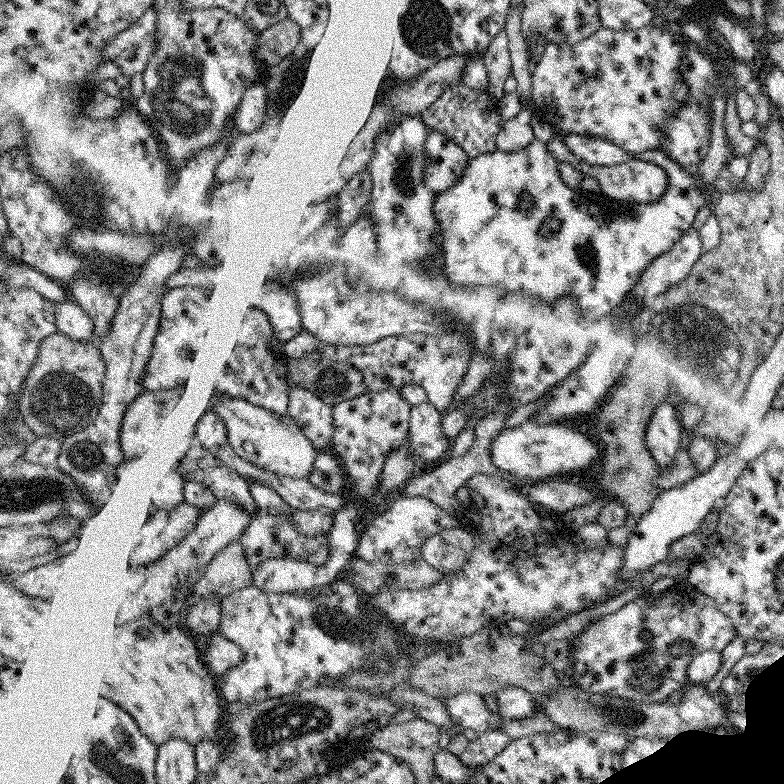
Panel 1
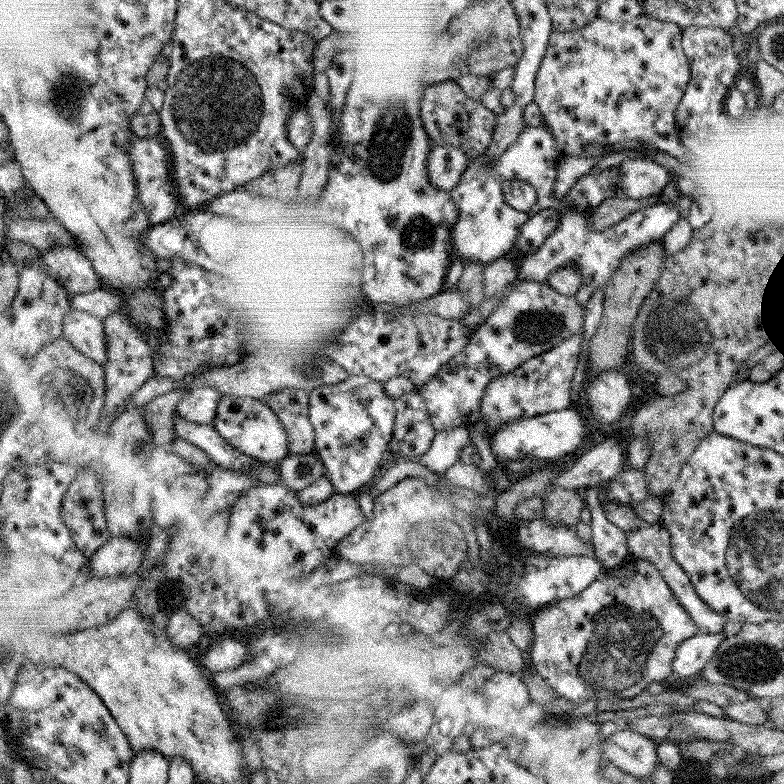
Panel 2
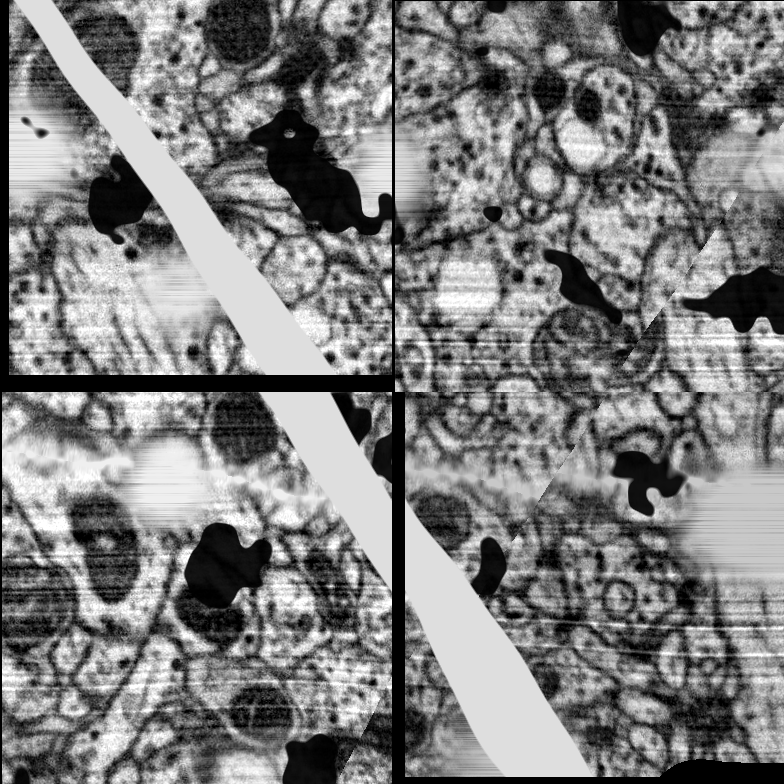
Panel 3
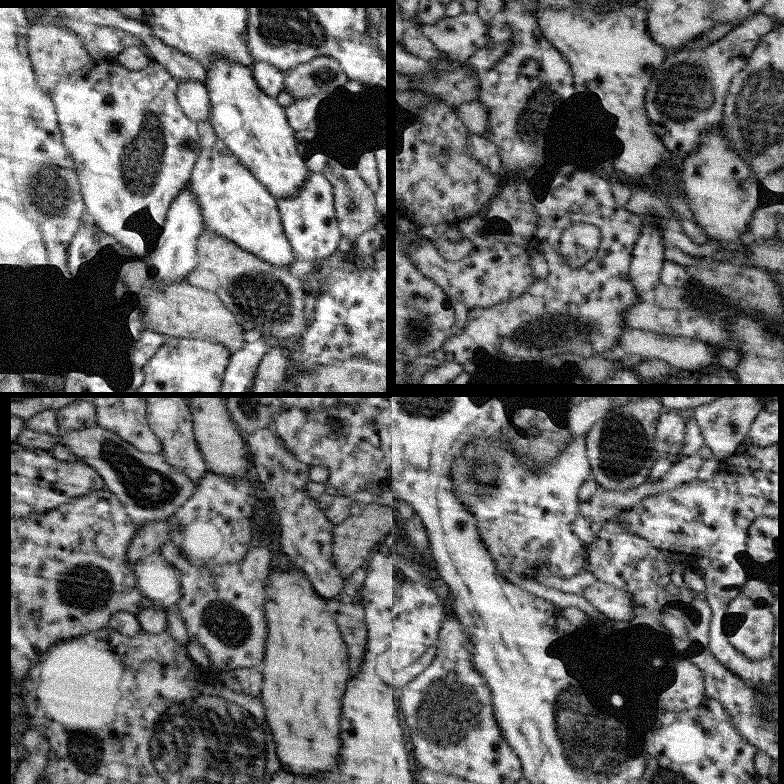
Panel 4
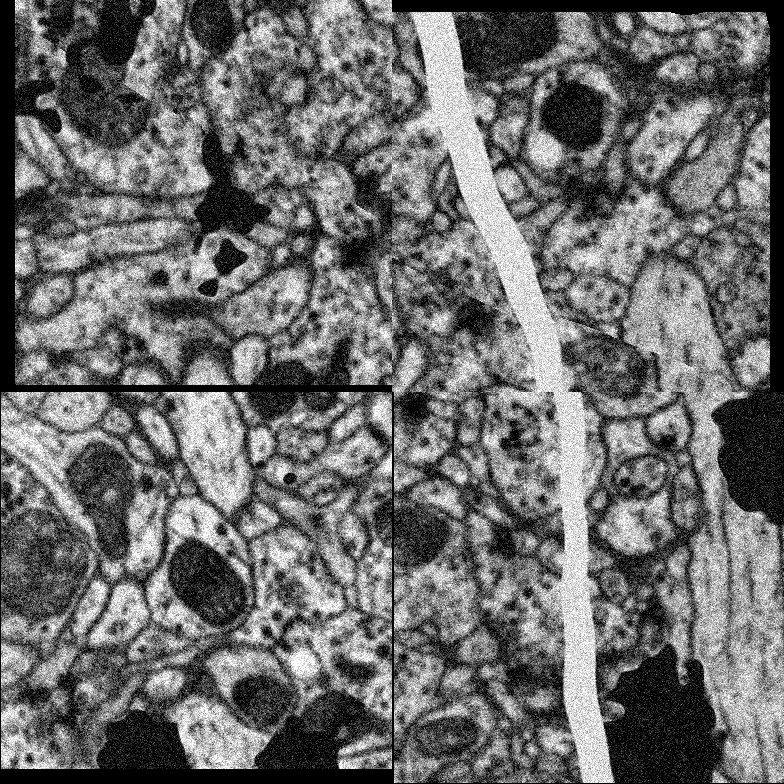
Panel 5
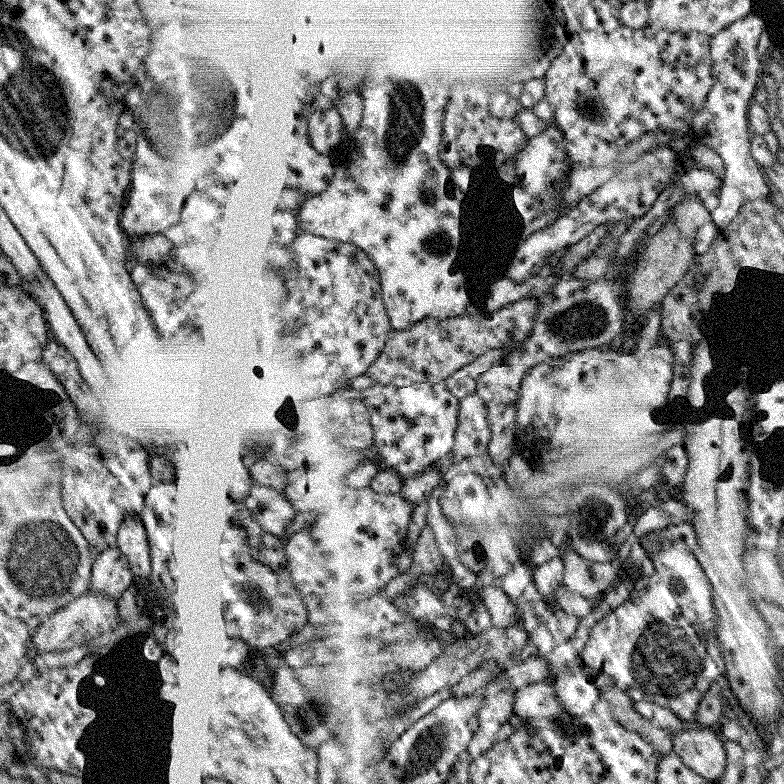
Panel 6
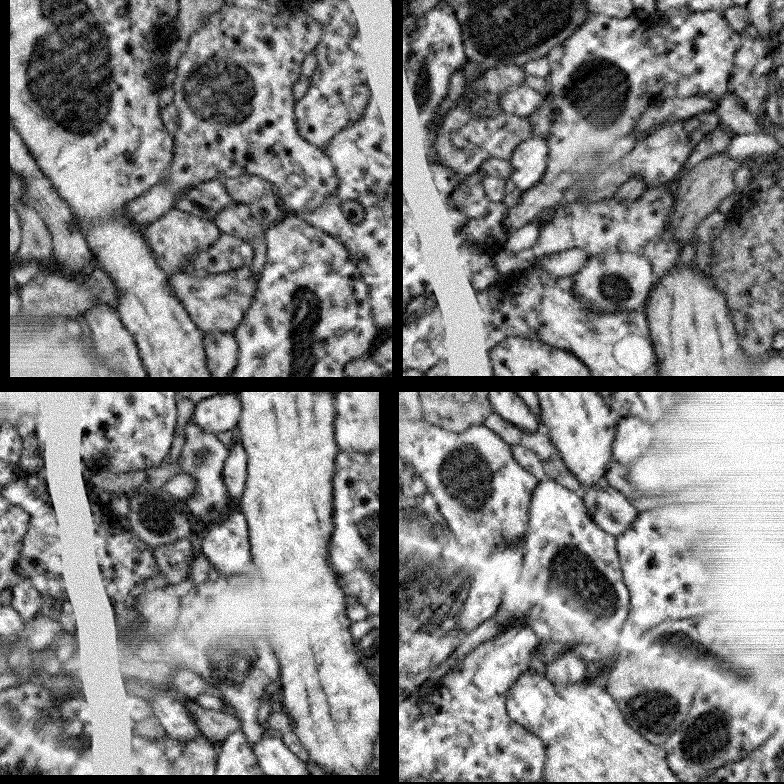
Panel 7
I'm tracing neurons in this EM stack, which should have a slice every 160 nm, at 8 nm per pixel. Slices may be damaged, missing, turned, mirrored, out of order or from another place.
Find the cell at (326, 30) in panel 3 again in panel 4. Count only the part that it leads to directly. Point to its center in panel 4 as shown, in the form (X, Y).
(726, 424)

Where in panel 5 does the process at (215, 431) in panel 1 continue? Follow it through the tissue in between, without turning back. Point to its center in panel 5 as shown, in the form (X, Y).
(249, 359)

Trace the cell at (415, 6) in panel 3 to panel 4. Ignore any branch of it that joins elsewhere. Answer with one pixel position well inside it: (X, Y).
(771, 429)

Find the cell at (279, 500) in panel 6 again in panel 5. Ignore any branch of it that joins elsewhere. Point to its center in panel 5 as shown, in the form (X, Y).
(259, 518)

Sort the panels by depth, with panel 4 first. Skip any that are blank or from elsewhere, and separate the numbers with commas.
4, 3, 5, 7, 6, 2, 1

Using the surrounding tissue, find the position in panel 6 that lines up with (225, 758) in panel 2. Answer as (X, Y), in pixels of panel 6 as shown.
(267, 760)

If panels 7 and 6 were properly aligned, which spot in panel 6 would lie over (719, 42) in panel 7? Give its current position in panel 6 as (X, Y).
(706, 64)

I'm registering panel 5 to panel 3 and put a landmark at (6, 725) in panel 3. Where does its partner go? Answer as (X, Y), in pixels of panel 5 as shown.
(19, 697)

